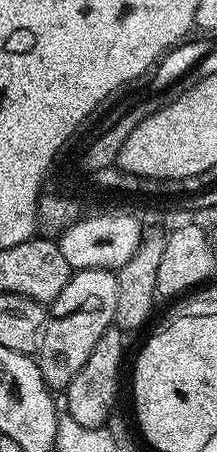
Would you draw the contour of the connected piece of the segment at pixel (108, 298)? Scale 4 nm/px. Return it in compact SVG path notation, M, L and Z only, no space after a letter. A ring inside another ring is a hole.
M78 269L62 287L62 295L51 302L50 315L45 316L40 344L36 347L34 360L40 369L41 379L49 390L67 390L68 385L86 367L94 343L102 339L106 330L113 328L118 305L118 283L111 269Z

